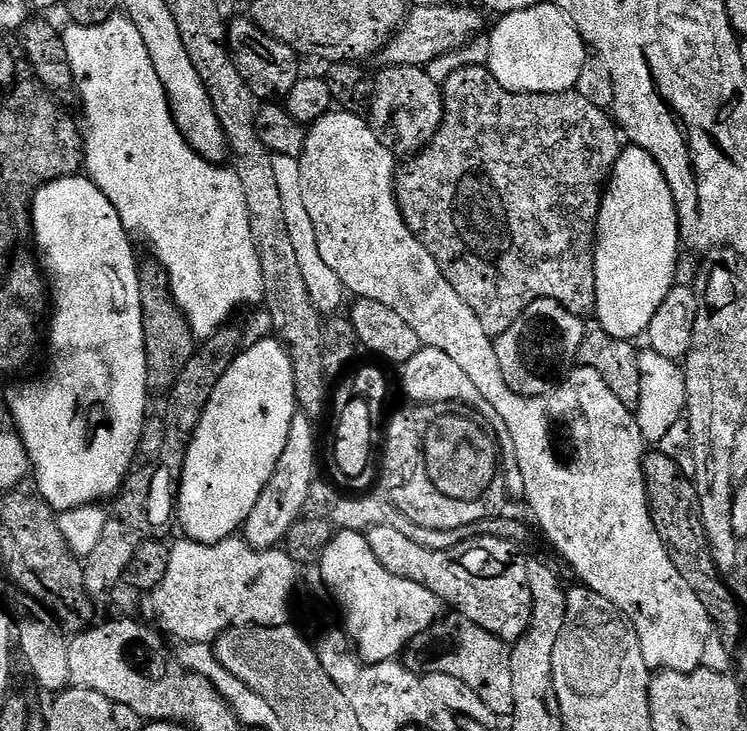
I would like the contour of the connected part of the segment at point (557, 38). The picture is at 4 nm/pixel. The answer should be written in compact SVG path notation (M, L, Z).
M542 2L530 10L518 10L495 21L496 29L487 37L486 67L511 92L571 92L578 82L582 62L589 49L574 22L558 6Z

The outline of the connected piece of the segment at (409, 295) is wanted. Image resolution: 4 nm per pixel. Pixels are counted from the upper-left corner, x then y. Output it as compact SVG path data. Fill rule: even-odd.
M333 110L314 121L307 129L307 134L308 141L304 147L304 155L299 157L300 169L302 170L302 202L306 202L306 210L310 213L310 220L314 222L314 230L318 234L318 250L322 250L322 260L326 262L326 266L330 266L330 270L334 270L334 274L338 274L338 278L344 283L345 289L351 295L353 292L356 298L360 300L373 300L374 302L382 302L382 306L390 306L390 310L394 310L398 314L398 318L402 318L402 322L406 322L408 331L413 332L421 345L438 348L446 354L450 354L450 358L454 358L454 362L458 362L458 366L462 366L462 370L466 370L466 374L478 386L482 398L486 398L486 402L490 402L490 406L494 406L494 410L498 410L498 414L502 414L502 418L506 422L506 432L510 434L510 438L514 442L514 454L518 458L518 470L522 470L523 499L528 500L533 514L536 515L537 522L540 523L541 530L552 539L557 554L576 571L576 576L580 579L577 581L583 587L602 594L602 598L614 602L614 606L618 606L618 610L628 617L629 624L636 629L638 634L638 642L642 646L642 658L646 658L648 669L666 672L693 672L695 668L701 667L702 649L706 646L706 642L713 639L714 636L712 619L710 614L706 614L706 606L702 606L702 598L698 598L698 594L692 589L690 582L686 582L686 578L682 578L678 566L674 566L672 554L662 542L662 538L652 521L652 509L648 502L648 487L644 481L646 445L642 430L636 421L635 411L622 402L618 402L614 390L610 390L610 386L606 386L606 382L602 382L602 374L598 374L598 370L583 366L573 367L572 371L556 385L556 389L546 396L523 396L514 390L510 390L510 386L506 386L506 378L502 378L502 366L498 366L498 354L493 337L488 335L487 330L484 329L478 318L478 314L474 314L474 310L470 310L470 306L460 297L458 290L454 290L454 286L450 286L450 282L444 276L444 271L438 266L438 262L432 257L430 250L426 250L424 243L409 230L407 222L404 221L404 215L396 201L397 157L386 146L382 146L382 142L378 142L371 123L363 115ZM564 428L584 428L584 432L580 432L580 436L576 436L576 440L572 440L572 436L568 436L568 440L564 440Z

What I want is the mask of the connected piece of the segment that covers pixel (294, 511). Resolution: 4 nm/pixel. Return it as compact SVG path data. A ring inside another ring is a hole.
M297 414L292 419L290 438L286 442L286 450L282 450L282 458L278 458L278 466L266 482L258 502L254 502L254 510L244 519L242 536L253 547L261 550L274 548L285 543L288 531L305 515L304 507L314 496L316 477L316 428L313 417Z

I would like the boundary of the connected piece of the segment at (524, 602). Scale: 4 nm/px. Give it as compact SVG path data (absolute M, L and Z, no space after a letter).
M374 526L366 533L374 558L390 574L424 584L449 609L470 618L490 634L505 642L515 642L532 625L532 594L528 581L528 560L520 553L519 543L476 536L450 550L428 550L410 542L406 534L391 526Z

